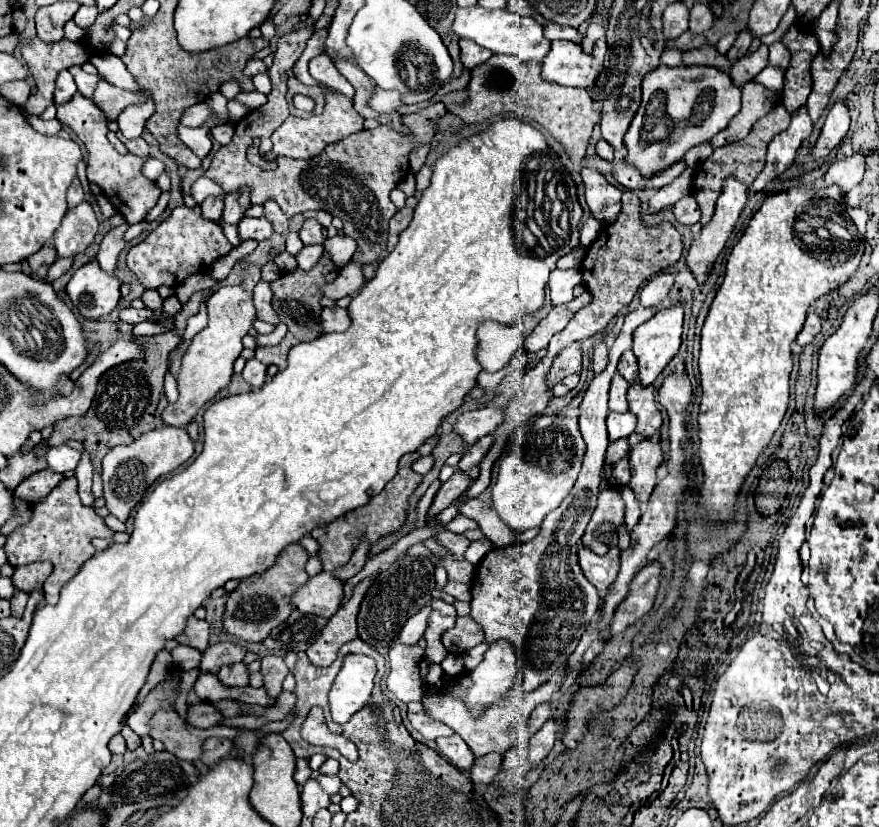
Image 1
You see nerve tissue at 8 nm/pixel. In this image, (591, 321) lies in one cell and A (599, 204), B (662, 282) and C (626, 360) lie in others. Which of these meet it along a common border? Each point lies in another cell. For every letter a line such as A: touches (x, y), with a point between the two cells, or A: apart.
A: touches (618, 214)
B: touches (654, 275)
C: apart

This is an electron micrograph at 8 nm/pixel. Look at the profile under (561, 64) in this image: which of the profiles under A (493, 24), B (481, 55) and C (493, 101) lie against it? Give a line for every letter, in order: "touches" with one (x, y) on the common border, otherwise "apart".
A: touches (547, 51)
B: apart
C: touches (563, 85)

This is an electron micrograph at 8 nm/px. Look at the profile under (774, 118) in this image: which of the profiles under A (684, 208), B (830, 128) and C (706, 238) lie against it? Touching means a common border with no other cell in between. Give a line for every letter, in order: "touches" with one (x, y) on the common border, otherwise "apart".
A: touches (697, 205)
B: apart
C: touches (720, 192)

